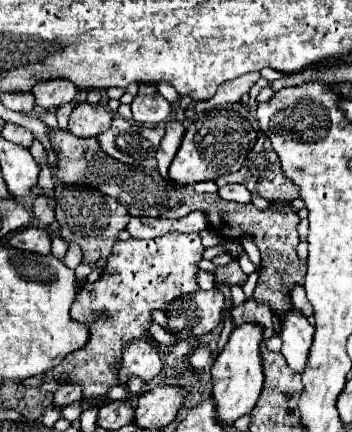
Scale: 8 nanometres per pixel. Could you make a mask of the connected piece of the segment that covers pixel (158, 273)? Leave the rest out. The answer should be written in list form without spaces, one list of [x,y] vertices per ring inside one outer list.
[[[168,233],[156,239],[130,239],[130,241],[118,241],[108,257],[106,267],[102,269],[102,275],[96,283],[84,283],[82,289],[76,295],[76,301],[72,305],[72,319],[86,323],[90,329],[90,339],[86,341],[86,347],[74,351],[74,355],[68,355],[66,361],[62,361],[58,367],[54,367],[54,371],[48,371],[44,375],[44,383],[40,385],[40,391],[58,391],[58,387],[62,387],[64,383],[58,381],[60,375],[68,377],[70,385],[80,385],[82,387],[82,401],[88,405],[102,405],[108,401],[108,391],[110,387],[118,385],[118,369],[114,369],[114,365],[122,359],[122,351],[132,343],[138,341],[142,337],[148,337],[150,343],[160,349],[162,345],[152,337],[150,327],[152,327],[152,311],[160,309],[166,311],[166,307],[178,299],[178,295],[188,295],[198,291],[198,263],[202,261],[202,253],[204,253],[204,245],[200,239],[200,233]]]

